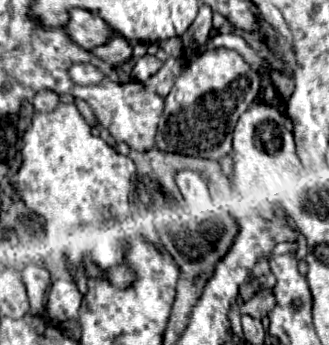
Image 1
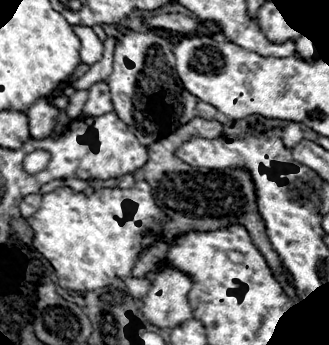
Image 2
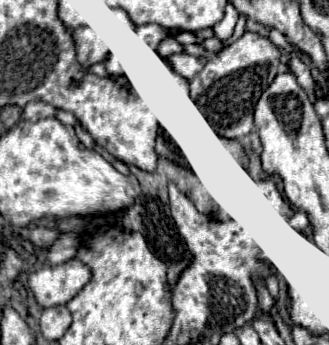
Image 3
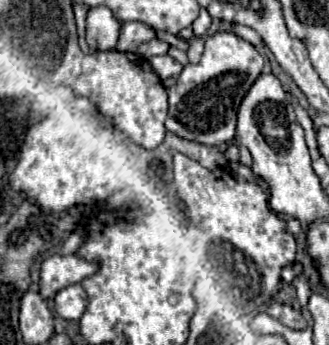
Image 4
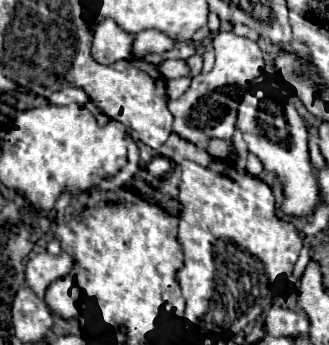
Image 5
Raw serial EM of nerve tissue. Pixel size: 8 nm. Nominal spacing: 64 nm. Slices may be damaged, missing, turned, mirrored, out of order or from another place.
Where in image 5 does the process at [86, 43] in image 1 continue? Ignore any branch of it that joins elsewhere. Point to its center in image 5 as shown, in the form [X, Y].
[110, 44]

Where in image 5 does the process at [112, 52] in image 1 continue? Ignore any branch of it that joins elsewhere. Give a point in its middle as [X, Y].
[149, 41]

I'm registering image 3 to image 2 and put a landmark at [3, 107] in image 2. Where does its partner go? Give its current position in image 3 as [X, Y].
[117, 3]

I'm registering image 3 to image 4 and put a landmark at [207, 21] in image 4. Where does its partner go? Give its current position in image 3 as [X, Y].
[233, 18]

